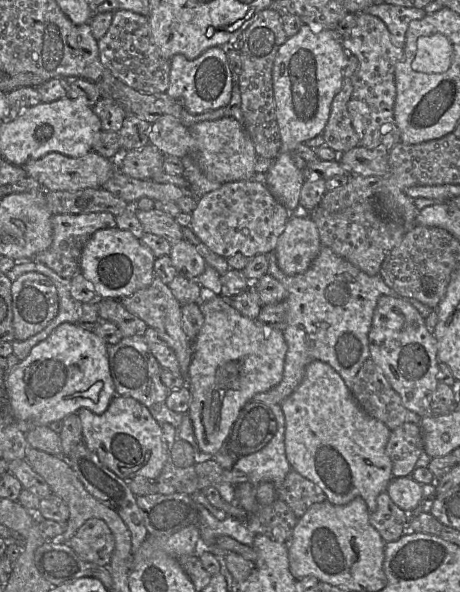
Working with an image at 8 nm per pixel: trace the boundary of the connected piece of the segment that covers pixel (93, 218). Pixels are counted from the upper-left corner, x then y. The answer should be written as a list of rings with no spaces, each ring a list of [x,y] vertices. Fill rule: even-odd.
[[[91,212],[87,214],[54,214],[52,217],[53,239],[51,245],[34,257],[63,278],[71,279],[80,273],[80,258],[83,247],[89,238],[100,229],[116,226],[116,216],[109,212]]]

